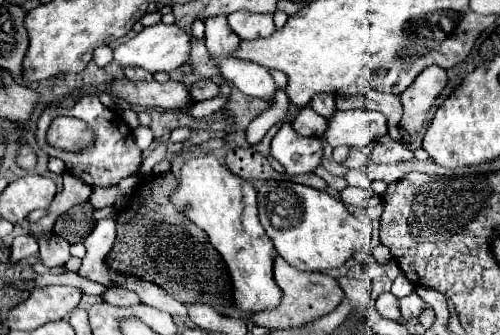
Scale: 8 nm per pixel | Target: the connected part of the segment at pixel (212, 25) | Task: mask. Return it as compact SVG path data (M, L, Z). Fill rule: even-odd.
M226 16L208 18L204 24L206 24L206 38L204 38L204 42L206 42L206 48L208 48L208 52L210 52L210 58L212 58L212 60L216 62L216 66L220 68L220 74L222 74L228 82L232 82L236 88L240 88L244 94L256 96L256 98L266 100L266 102L272 104L272 102L274 102L276 84L274 84L270 72L268 72L266 68L254 64L254 62L246 62L246 60L242 60L242 58L236 56L236 50L238 50L238 46L240 46L240 38L230 30L230 26L228 26L228 22L226 22Z

